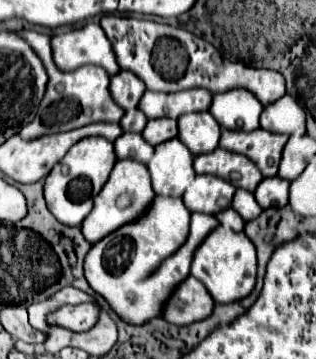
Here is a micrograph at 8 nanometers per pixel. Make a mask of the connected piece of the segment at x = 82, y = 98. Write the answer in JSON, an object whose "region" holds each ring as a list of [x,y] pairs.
{"region":[[[19,31],[19,35],[23,39],[27,39],[27,43],[35,49],[35,53],[41,57],[41,61],[49,73],[47,93],[39,105],[39,115],[19,131],[19,135],[23,139],[37,139],[37,137],[49,135],[49,133],[71,131],[71,129],[79,129],[83,125],[99,123],[99,121],[119,123],[119,119],[123,117],[125,111],[113,101],[113,97],[109,93],[109,73],[107,71],[103,71],[97,65],[83,65],[71,73],[65,73],[65,71],[57,69],[57,65],[53,63],[49,35],[43,35],[37,31]]]}

